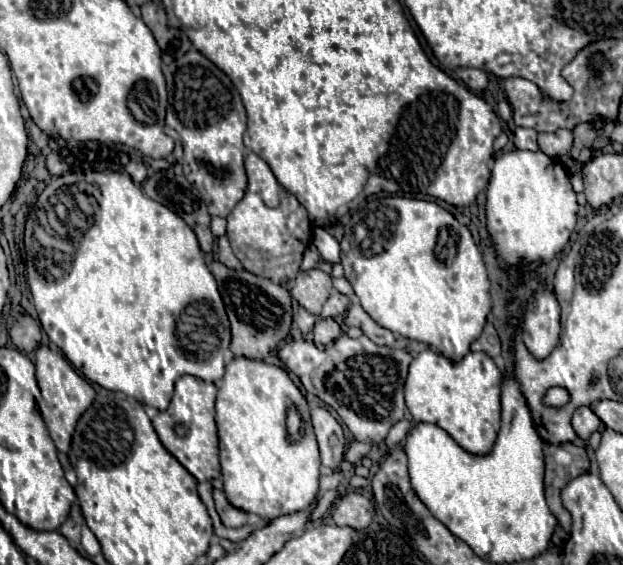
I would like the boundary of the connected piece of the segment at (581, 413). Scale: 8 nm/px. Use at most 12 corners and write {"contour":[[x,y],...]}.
{"contour":[[577,408],[573,430],[581,440],[599,428],[601,420],[591,408]]}

